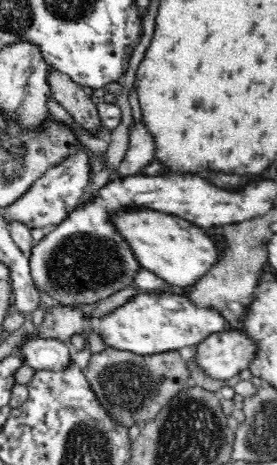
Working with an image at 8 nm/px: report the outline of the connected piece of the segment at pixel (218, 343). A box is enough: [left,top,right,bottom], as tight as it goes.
[193,331,255,379]

